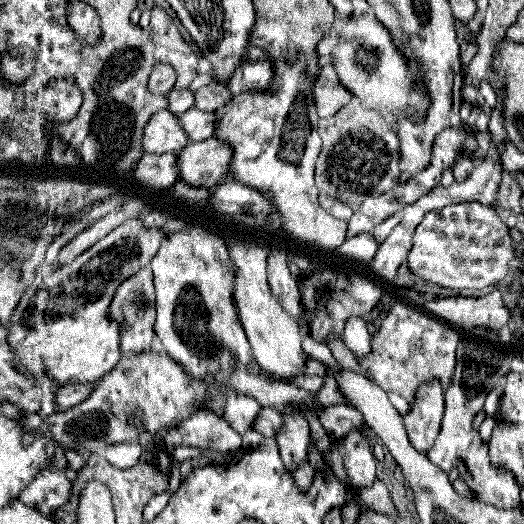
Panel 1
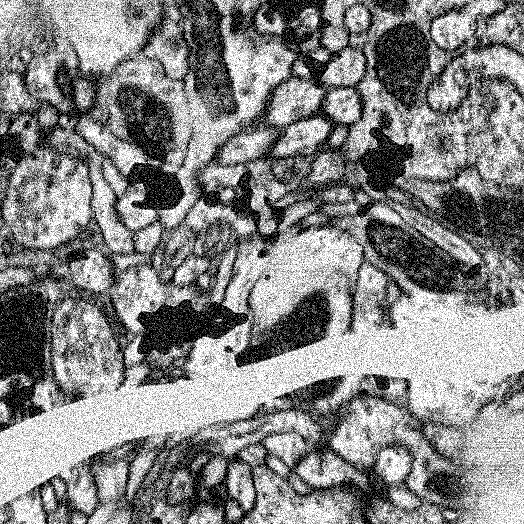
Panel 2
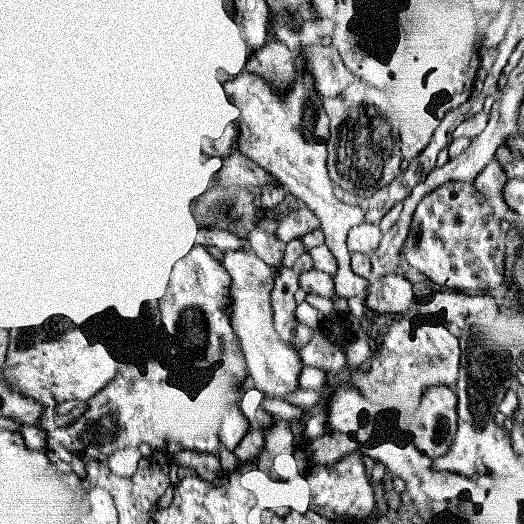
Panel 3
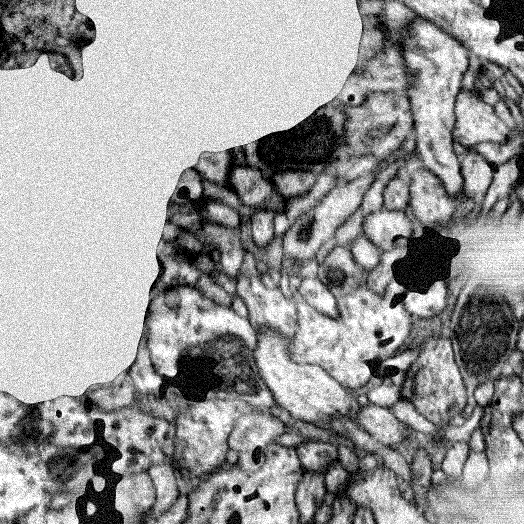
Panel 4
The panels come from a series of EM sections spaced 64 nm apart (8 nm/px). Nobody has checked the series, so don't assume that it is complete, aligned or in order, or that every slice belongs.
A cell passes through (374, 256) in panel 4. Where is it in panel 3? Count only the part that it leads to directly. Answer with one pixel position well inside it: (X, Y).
(361, 265)

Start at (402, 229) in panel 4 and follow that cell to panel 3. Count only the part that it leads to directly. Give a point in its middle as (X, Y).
(365, 240)

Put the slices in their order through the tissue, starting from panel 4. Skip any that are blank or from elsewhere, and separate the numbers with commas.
4, 2, 1, 3

